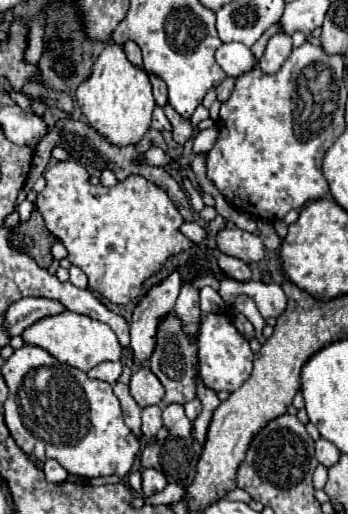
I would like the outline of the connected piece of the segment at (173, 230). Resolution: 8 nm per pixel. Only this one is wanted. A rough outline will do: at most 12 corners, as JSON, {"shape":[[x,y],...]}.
{"shape":[[45,173],[35,207],[115,305],[193,243],[139,175]]}

